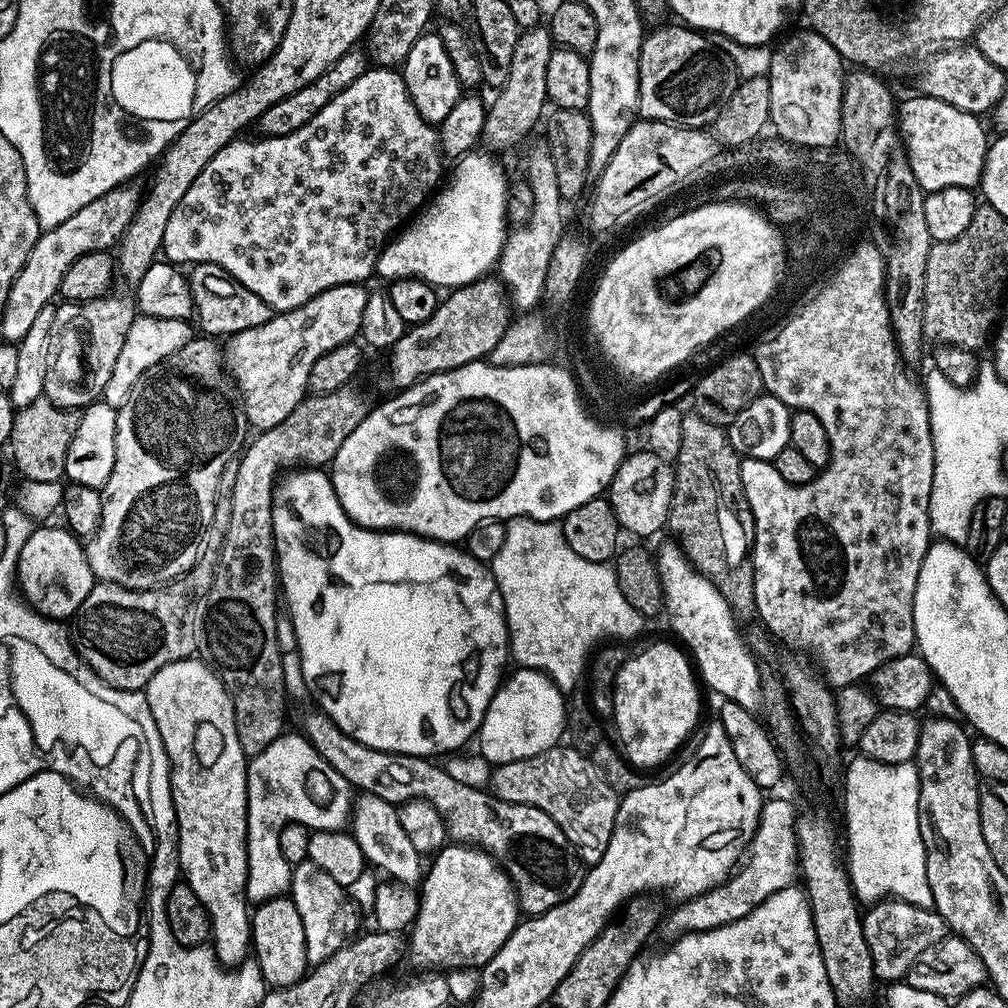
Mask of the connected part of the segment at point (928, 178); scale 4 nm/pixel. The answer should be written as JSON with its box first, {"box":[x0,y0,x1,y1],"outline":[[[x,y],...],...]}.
{"box":[898,94,990,193],"outline":[[[912,94],[909,100],[899,101],[898,132],[902,137],[902,148],[908,157],[910,170],[918,178],[925,193],[937,192],[942,188],[975,189],[980,182],[980,171],[984,169],[984,155],[988,152],[990,136],[980,125],[981,117],[971,112],[963,112],[938,98]]]}

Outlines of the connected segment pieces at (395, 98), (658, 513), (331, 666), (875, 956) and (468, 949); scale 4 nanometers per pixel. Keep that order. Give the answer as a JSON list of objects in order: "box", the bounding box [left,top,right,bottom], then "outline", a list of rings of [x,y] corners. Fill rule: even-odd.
[{"box":[163,66,442,313],"outline":[[[379,66],[371,67],[369,70],[364,71],[355,82],[345,86],[340,93],[342,93],[342,98],[335,96],[321,112],[314,114],[314,118],[310,118],[310,122],[306,122],[306,126],[302,126],[290,134],[285,136],[265,136],[263,138],[255,138],[256,140],[237,138],[222,150],[218,150],[218,154],[214,154],[214,158],[210,158],[210,162],[206,162],[202,174],[198,174],[198,178],[194,178],[190,190],[186,190],[186,194],[182,194],[178,206],[170,214],[170,222],[166,222],[166,230],[164,231],[163,255],[168,255],[165,257],[177,266],[185,266],[184,264],[188,264],[187,266],[195,266],[197,264],[218,266],[225,274],[235,278],[242,286],[246,286],[248,290],[258,294],[258,298],[262,298],[277,313],[294,310],[298,306],[310,302],[310,298],[322,294],[327,288],[333,288],[339,284],[360,284],[364,282],[368,275],[371,277],[376,271],[376,259],[380,257],[380,249],[389,243],[390,237],[401,227],[399,224],[423,202],[424,197],[431,197],[434,189],[440,184],[442,153],[438,143],[437,129],[429,124],[427,120],[424,120],[422,114],[418,114],[418,110],[412,105],[408,88],[404,84],[404,77],[399,71]],[[348,106],[384,106],[384,108],[382,108],[382,112],[378,112],[382,116],[366,116],[366,118],[380,118],[380,120],[364,120],[364,122],[368,122],[368,124],[364,124],[368,128],[346,128],[346,122],[348,122],[346,120],[348,118],[346,110],[348,110]],[[332,126],[338,126],[338,132],[332,132]],[[348,132],[356,132],[356,138],[354,140],[352,138],[346,140]],[[332,134],[334,134],[334,140],[338,138],[336,140],[338,144],[334,148],[336,152],[332,152]],[[384,142],[386,142],[386,154],[382,154],[380,160],[376,158],[376,162],[366,162],[370,158],[370,154],[378,148],[378,144],[384,146]],[[384,190],[388,190],[390,196],[384,196],[384,200],[380,200],[380,204],[374,206],[372,198],[376,202],[376,198],[380,198],[384,194]]]},{"box":[607,450,674,536],"outline":[[[641,450],[627,457],[615,469],[607,489],[607,499],[612,502],[612,509],[625,533],[633,532],[636,536],[648,536],[651,532],[662,529],[668,523],[668,507],[672,505],[674,476],[671,471],[660,472],[661,457],[653,456],[647,450]]]},{"box":[272,467,510,757],"outline":[[[305,467],[305,472],[296,472],[289,480],[281,479],[275,485],[274,495],[272,497],[272,533],[276,539],[276,559],[278,561],[278,584],[282,589],[282,600],[288,603],[286,608],[287,615],[292,617],[294,634],[296,635],[296,647],[298,657],[300,656],[300,672],[304,675],[304,684],[312,691],[312,696],[317,700],[319,711],[324,712],[336,723],[336,727],[341,728],[348,736],[353,736],[358,742],[362,742],[371,748],[377,748],[379,752],[395,752],[402,756],[422,756],[431,757],[431,752],[455,753],[468,739],[475,737],[480,730],[480,723],[484,721],[486,710],[494,698],[497,688],[502,683],[502,677],[505,675],[504,663],[509,663],[510,649],[508,646],[508,623],[504,617],[504,603],[502,594],[496,585],[496,579],[492,577],[491,571],[481,561],[474,559],[466,550],[458,549],[448,542],[438,540],[429,540],[421,538],[415,534],[405,534],[399,530],[369,530],[361,528],[352,523],[352,519],[344,513],[344,507],[340,504],[340,499],[336,496],[336,491],[332,488],[332,482],[329,473],[324,470],[317,470],[315,467]]]},{"box":[863,898,949,982],"outline":[[[885,898],[863,913],[864,937],[870,946],[870,958],[877,981],[900,982],[908,971],[921,963],[923,952],[931,953],[949,935],[948,923],[932,908],[919,908],[905,900]]]},{"box":[410,846,518,970],"outline":[[[445,846],[435,853],[433,860],[436,861],[433,862],[432,869],[429,872],[427,869],[426,875],[423,877],[422,885],[424,884],[424,892],[422,888],[422,899],[419,901],[416,909],[416,919],[410,928],[410,933],[412,932],[412,952],[422,963],[433,964],[436,967],[433,969],[436,970],[455,970],[469,966],[477,970],[483,969],[484,965],[490,962],[490,958],[494,958],[494,954],[498,954],[498,950],[506,942],[506,938],[510,938],[510,934],[516,929],[518,923],[518,905],[509,885],[508,877],[504,875],[496,861],[488,853],[467,846]]]}]

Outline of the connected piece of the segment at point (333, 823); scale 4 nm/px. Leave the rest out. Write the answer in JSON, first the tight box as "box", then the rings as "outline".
{"box":[244,734,349,902],"outline":[[[281,734],[262,754],[251,757],[248,765],[248,877],[244,895],[249,901],[263,902],[283,896],[291,889],[293,865],[282,858],[282,846],[278,846],[280,832],[288,824],[305,824],[309,830],[340,830],[349,823],[349,784],[320,757],[318,750],[307,736]]]}

